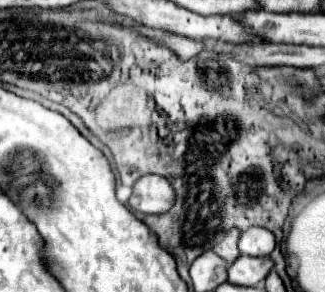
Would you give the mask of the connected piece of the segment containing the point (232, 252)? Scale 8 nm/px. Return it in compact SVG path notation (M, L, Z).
M231 229L227 231L227 235L213 247L213 251L225 259L227 263L233 263L237 257L239 257L239 249L237 249L237 239L239 239L241 231L239 229Z

